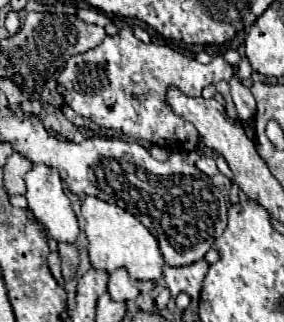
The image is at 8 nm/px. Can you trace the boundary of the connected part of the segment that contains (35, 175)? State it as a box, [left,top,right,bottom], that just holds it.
[25,165,81,245]

